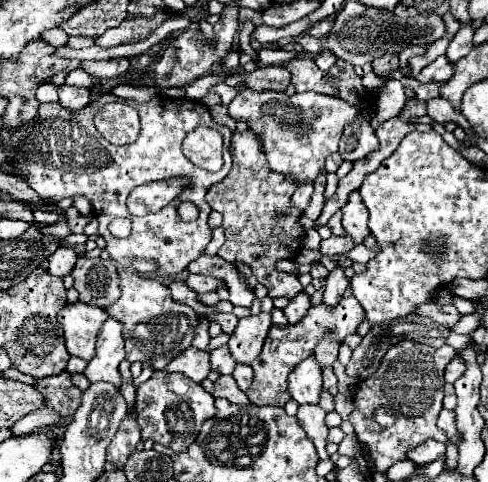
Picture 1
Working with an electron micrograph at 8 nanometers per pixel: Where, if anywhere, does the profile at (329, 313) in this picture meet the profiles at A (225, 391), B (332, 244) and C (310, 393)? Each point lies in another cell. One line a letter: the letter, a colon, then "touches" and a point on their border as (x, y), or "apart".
A: touches (248, 398)
B: apart
C: touches (292, 371)

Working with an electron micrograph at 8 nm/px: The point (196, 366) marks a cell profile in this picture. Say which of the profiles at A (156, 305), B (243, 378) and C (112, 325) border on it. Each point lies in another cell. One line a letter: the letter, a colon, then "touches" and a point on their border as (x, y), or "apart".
A: touches (178, 355)
B: apart
C: apart

